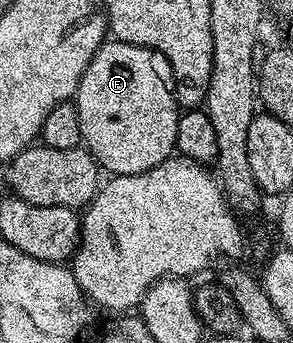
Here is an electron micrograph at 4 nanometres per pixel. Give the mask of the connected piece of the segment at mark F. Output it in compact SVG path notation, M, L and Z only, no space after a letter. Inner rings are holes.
M104 41L93 60L89 60L73 101L81 120L82 145L95 155L108 175L149 172L149 168L157 168L157 164L176 153L181 107L175 101L171 66L161 52Z

